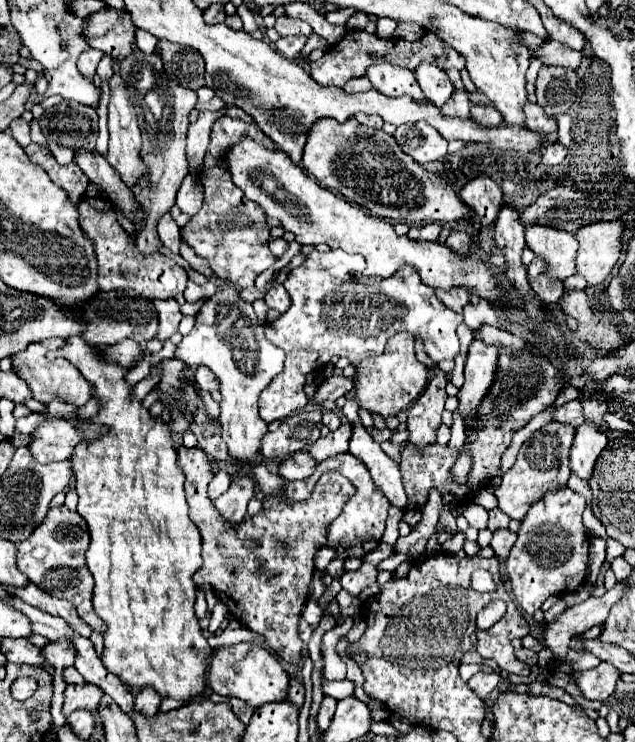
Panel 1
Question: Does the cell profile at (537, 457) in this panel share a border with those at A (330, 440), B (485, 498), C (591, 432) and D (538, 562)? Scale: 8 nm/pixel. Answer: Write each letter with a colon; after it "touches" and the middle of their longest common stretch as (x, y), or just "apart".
A: apart
B: touches (496, 497)
C: touches (569, 451)
D: touches (541, 499)

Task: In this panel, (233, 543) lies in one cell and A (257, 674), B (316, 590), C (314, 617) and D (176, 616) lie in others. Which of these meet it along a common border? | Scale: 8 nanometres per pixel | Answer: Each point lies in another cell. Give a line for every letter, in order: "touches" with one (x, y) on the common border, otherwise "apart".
A: touches (274, 654)
B: touches (309, 583)
C: touches (303, 607)
D: touches (189, 516)

